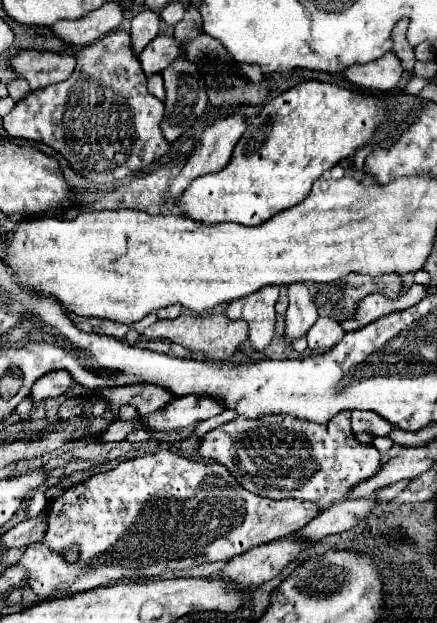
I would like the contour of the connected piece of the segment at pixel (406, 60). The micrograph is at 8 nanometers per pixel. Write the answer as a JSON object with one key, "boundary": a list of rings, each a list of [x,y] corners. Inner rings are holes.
{"boundary":[[[399,20],[397,26],[395,26],[395,30],[393,30],[393,52],[397,54],[397,58],[401,60],[401,64],[403,64],[405,70],[413,68],[413,64],[415,64],[413,48],[409,46],[409,42],[405,38],[407,24],[409,24],[409,20]]]}

